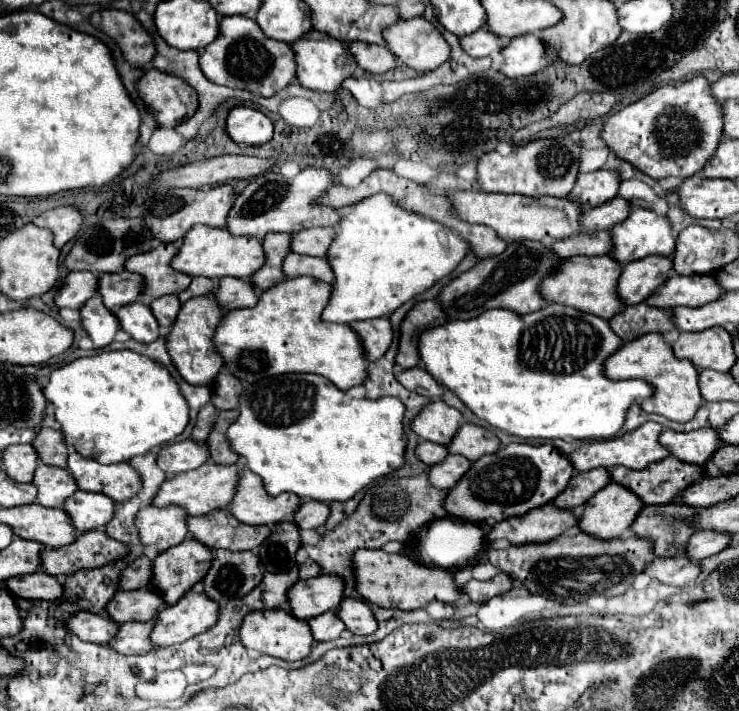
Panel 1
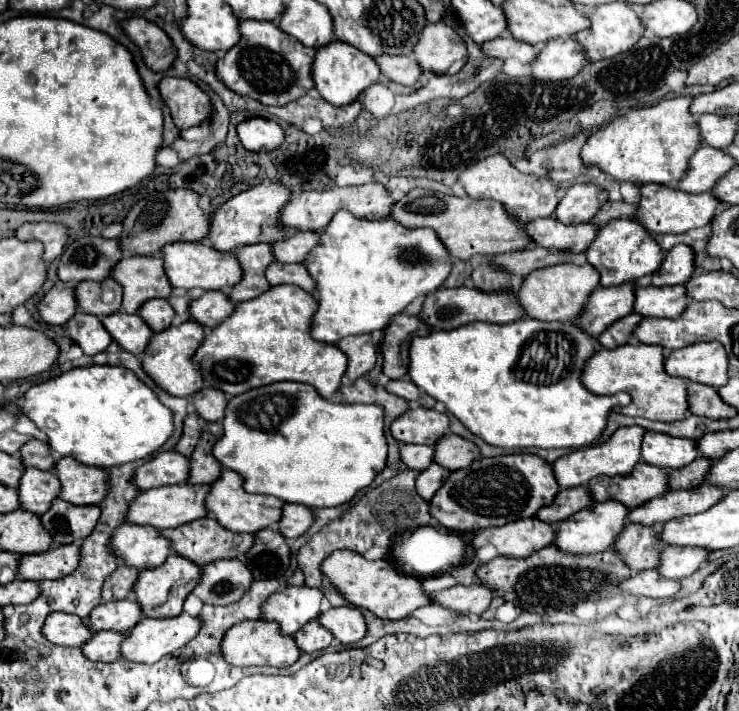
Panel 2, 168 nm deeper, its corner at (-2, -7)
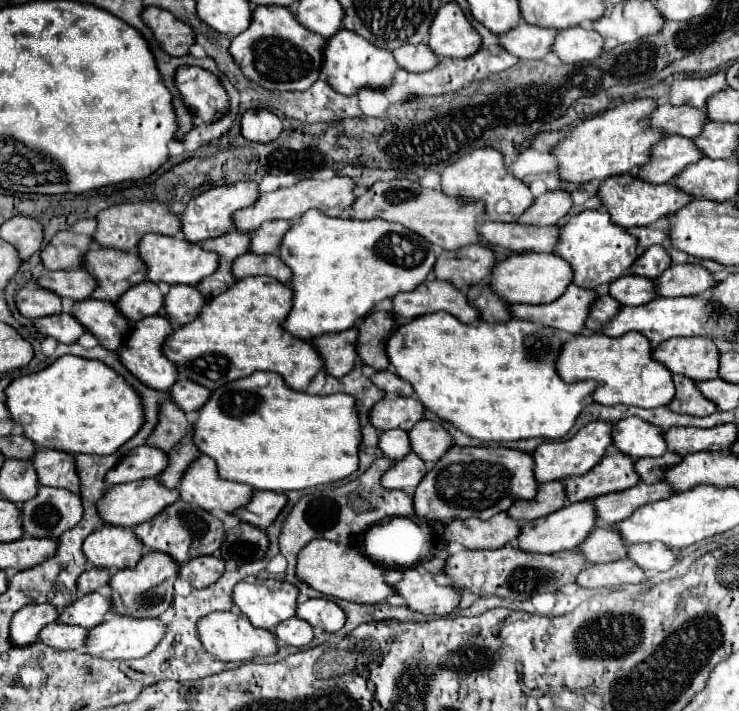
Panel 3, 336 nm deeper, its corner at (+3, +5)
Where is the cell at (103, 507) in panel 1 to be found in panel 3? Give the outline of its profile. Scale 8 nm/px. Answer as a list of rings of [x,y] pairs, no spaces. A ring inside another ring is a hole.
[[[41,486],[39,494],[21,506],[23,530],[33,538],[59,538],[65,530],[79,524],[81,518],[81,496],[63,488]]]

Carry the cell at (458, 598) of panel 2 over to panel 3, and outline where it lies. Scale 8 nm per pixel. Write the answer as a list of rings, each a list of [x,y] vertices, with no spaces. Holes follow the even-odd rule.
[[[405,568],[405,578],[395,586],[395,590],[407,600],[411,610],[435,616],[453,614],[463,596],[463,592],[453,588],[453,584],[437,582],[429,572],[419,576],[415,568]]]

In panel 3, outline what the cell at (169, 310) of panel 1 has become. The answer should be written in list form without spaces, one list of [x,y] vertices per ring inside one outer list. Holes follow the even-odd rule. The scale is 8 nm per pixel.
[[[145,282],[145,284],[137,284],[133,288],[129,288],[119,300],[117,306],[121,312],[125,312],[125,316],[131,322],[137,322],[145,316],[153,316],[159,312],[159,308],[163,306],[163,296],[157,288],[157,284],[153,282]]]

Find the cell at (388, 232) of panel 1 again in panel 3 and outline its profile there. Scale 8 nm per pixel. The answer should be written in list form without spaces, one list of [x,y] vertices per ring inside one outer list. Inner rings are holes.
[[[315,208],[305,212],[305,216],[291,226],[291,230],[283,238],[283,244],[289,250],[289,258],[285,260],[285,264],[293,270],[293,280],[289,284],[295,292],[291,314],[287,316],[283,326],[293,336],[303,340],[353,328],[357,320],[361,320],[377,302],[393,298],[399,292],[413,290],[417,284],[421,284],[433,270],[437,260],[433,244],[401,224],[387,222],[381,218],[371,220],[331,218]]]

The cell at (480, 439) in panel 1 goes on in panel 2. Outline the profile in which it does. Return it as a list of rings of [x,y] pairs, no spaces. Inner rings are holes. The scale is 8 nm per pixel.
[[[444,434],[434,446],[434,462],[448,468],[450,472],[466,468],[478,456],[480,450],[470,440],[464,440],[456,434]]]

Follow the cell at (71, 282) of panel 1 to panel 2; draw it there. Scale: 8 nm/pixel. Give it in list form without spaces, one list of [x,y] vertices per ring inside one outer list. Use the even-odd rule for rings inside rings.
[[[52,288],[38,304],[36,310],[46,324],[66,324],[76,312],[74,288],[56,290]]]

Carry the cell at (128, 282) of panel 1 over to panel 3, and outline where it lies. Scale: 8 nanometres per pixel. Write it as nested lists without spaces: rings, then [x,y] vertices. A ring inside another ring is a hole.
[[[87,268],[47,272],[37,280],[41,288],[57,292],[61,298],[71,298],[75,302],[91,298],[97,288],[97,280],[87,272]]]

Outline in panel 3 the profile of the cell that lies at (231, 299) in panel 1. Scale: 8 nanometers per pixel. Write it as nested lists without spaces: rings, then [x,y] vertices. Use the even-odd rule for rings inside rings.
[[[175,284],[171,286],[169,294],[165,296],[165,310],[169,314],[169,320],[173,326],[177,324],[189,324],[195,320],[205,304],[205,296],[195,290],[195,286],[183,286]]]

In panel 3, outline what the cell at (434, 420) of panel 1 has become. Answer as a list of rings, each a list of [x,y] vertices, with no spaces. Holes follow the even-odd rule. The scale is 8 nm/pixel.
[[[399,396],[395,400],[381,400],[371,410],[371,424],[377,429],[402,429],[409,432],[421,418],[425,406],[417,398]]]

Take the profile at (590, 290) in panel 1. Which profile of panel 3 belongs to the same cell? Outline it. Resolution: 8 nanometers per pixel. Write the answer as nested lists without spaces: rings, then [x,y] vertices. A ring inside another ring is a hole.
[[[523,252],[511,254],[501,264],[495,264],[493,280],[489,282],[499,296],[503,296],[509,304],[549,304],[563,296],[567,286],[571,284],[571,264],[563,260],[559,254],[537,254],[537,252]]]

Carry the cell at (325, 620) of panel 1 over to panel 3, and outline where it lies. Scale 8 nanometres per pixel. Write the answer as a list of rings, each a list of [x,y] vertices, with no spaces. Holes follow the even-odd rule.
[[[293,616],[289,620],[283,620],[273,632],[281,642],[291,644],[291,646],[307,646],[315,638],[313,626],[303,622],[297,616]]]

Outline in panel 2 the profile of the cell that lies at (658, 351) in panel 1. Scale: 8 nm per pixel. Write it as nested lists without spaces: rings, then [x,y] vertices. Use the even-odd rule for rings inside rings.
[[[624,344],[614,350],[600,348],[592,360],[584,366],[584,388],[596,394],[616,394],[628,392],[632,402],[622,408],[614,408],[618,414],[626,416],[642,416],[648,420],[674,422],[684,418],[688,410],[686,402],[686,382],[682,378],[672,378],[664,370],[664,348],[652,344]]]

